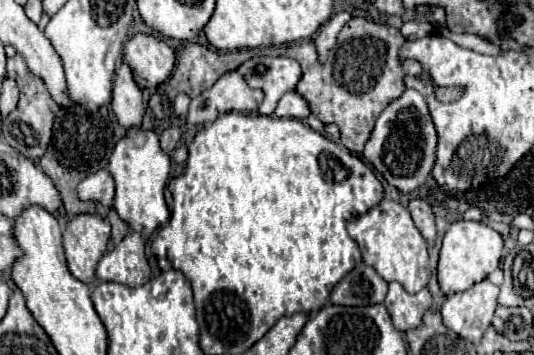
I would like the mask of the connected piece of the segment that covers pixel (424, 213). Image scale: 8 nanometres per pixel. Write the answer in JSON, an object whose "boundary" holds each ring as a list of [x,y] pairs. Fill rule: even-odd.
{"boundary":[[[412,198],[408,202],[408,210],[410,210],[410,216],[412,216],[416,228],[422,232],[426,242],[432,246],[434,238],[436,238],[436,224],[434,224],[432,206],[420,198]]]}

